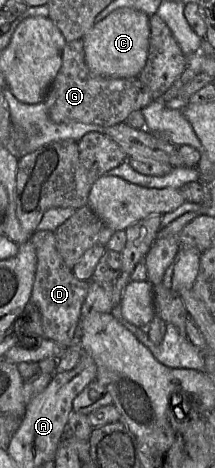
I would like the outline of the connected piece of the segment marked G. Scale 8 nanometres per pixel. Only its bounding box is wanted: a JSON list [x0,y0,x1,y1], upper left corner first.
[43,40,152,127]

